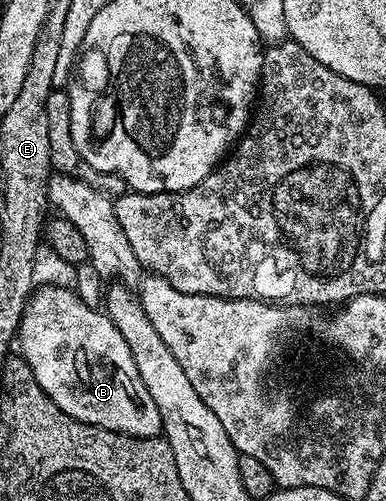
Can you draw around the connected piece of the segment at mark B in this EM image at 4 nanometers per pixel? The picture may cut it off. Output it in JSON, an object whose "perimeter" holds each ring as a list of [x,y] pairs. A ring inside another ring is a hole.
{"perimeter":[[[40,286],[32,292],[20,318],[18,352],[30,366],[38,386],[42,386],[45,394],[70,414],[70,418],[127,436],[150,438],[161,435],[162,418],[158,406],[154,406],[154,398],[150,398],[146,386],[142,386],[142,378],[138,378],[138,366],[134,366],[126,338],[122,338],[118,326],[110,322],[107,314],[100,308],[86,306],[72,288]]]}

